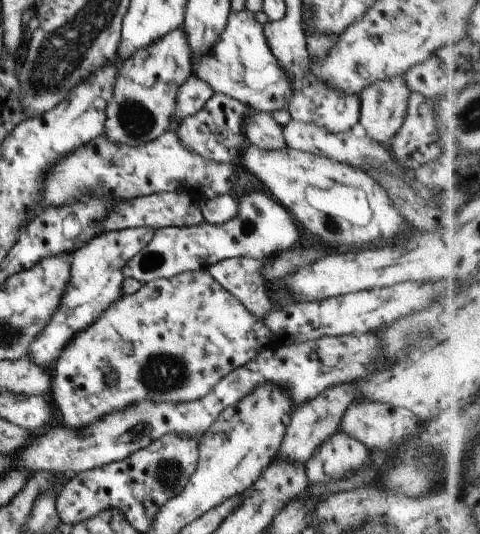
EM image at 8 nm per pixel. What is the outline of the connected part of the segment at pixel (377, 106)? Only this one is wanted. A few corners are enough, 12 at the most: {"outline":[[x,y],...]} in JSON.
{"outline":[[403,75],[359,93],[359,122],[384,147],[405,120]]}

